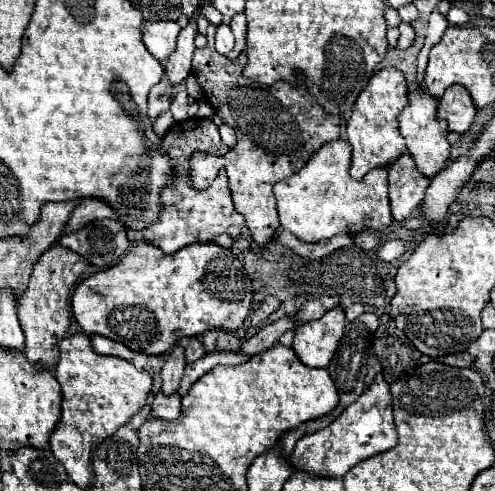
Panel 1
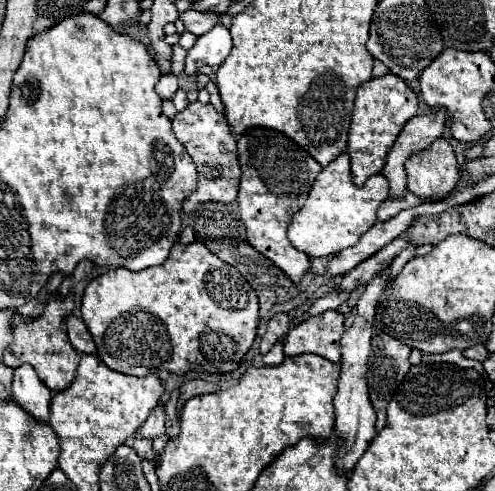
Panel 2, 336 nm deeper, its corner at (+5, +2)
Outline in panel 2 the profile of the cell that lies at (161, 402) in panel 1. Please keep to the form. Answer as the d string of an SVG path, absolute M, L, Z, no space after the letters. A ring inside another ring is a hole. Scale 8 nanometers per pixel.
M135 435L135 445L133 445L133 449L139 453L139 457L141 459L149 459L153 465L159 465L159 453L157 451L153 451L153 443L151 441L147 441L147 439L143 439L141 435Z

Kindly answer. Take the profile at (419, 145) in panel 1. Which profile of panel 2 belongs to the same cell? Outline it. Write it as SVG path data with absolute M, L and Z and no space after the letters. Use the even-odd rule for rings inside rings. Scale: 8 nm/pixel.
M437 139L429 149L409 157L405 161L407 189L429 201L445 199L459 181L459 169L455 153L447 139Z

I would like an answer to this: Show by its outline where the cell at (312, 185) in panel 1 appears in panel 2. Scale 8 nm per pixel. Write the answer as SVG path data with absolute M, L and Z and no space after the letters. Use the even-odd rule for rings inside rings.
M341 153L335 161L321 169L301 213L297 213L291 219L289 241L295 249L307 253L309 257L335 255L341 249L355 245L361 239L361 235L375 223L377 209L381 201L385 201L387 193L389 185L381 173L369 177L363 187L357 187L351 181L349 155Z

